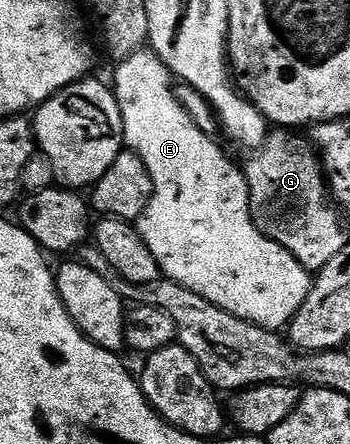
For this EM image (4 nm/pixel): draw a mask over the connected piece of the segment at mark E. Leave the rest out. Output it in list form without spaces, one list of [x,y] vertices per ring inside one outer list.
[[[140,51],[118,62],[113,92],[121,107],[123,139],[130,152],[141,155],[153,179],[149,207],[139,216],[141,239],[153,251],[160,274],[217,307],[263,329],[282,330],[291,324],[311,290],[312,274],[285,247],[270,241],[253,223],[249,207],[247,174],[223,154],[210,133],[201,131],[175,97],[173,74],[154,51]]]

